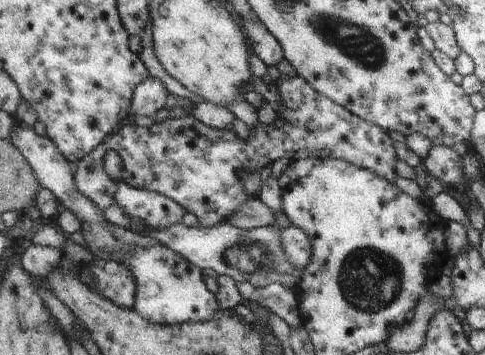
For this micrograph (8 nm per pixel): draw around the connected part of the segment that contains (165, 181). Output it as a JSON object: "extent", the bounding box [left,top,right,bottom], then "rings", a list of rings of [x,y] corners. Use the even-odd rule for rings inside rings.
{"extent":[75,73,399,228],"rings":[[[296,73],[294,76],[284,74],[277,81],[282,99],[278,105],[284,105],[283,117],[276,115],[273,122],[264,124],[257,122],[251,127],[250,134],[246,140],[240,139],[233,128],[219,130],[196,118],[194,115],[182,116],[181,118],[168,118],[163,122],[155,122],[151,126],[138,126],[133,122],[124,125],[120,130],[109,135],[108,139],[102,142],[92,153],[89,153],[78,161],[75,173],[75,182],[78,191],[91,199],[100,209],[108,209],[115,204],[115,197],[119,190],[119,184],[110,179],[110,175],[104,169],[104,157],[108,151],[116,151],[122,163],[124,173],[122,181],[151,192],[158,192],[167,198],[177,201],[198,219],[200,225],[211,228],[216,224],[228,222],[236,212],[248,203],[252,198],[246,193],[244,181],[240,173],[254,173],[262,167],[268,167],[270,163],[278,159],[300,160],[301,158],[338,158],[346,160],[354,165],[373,171],[376,175],[382,176],[392,183],[399,178],[397,172],[397,150],[395,141],[390,138],[389,132],[382,129],[378,124],[370,123],[357,115],[354,115],[348,108],[331,100],[328,96],[316,91],[310,83]]]}

